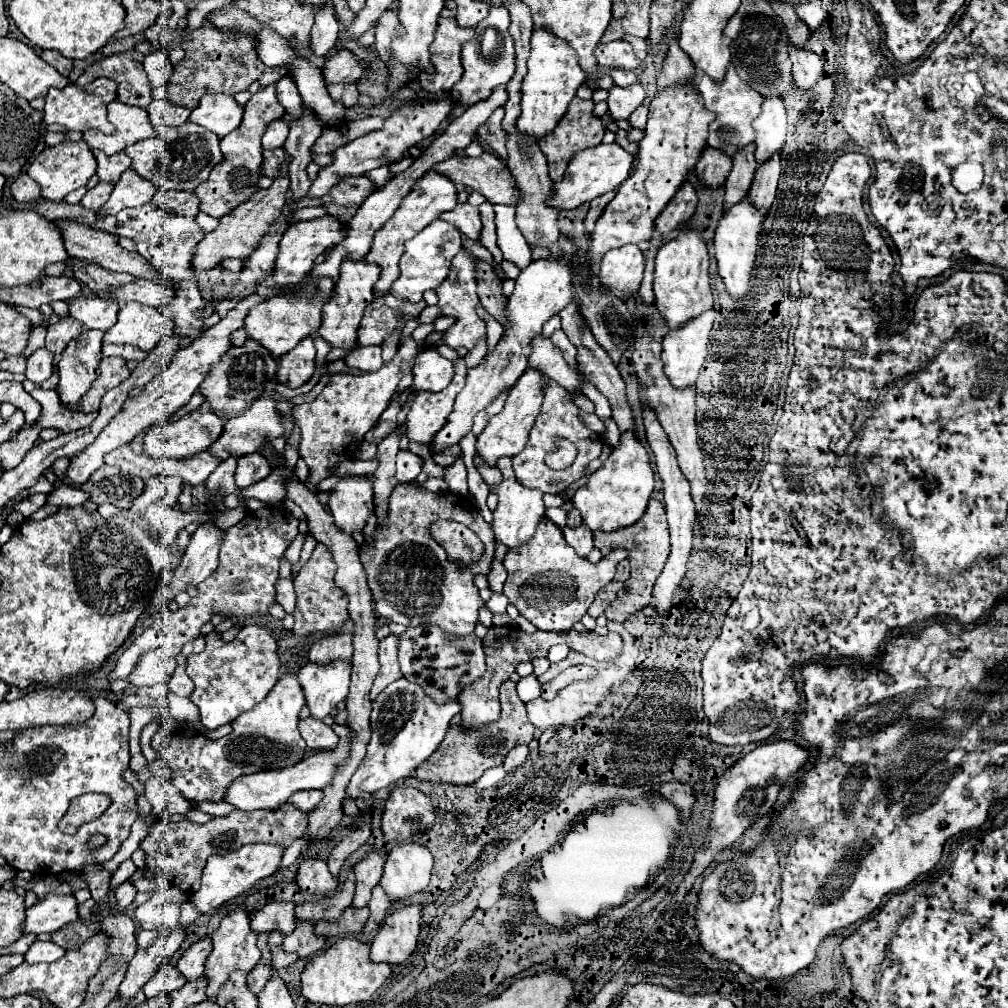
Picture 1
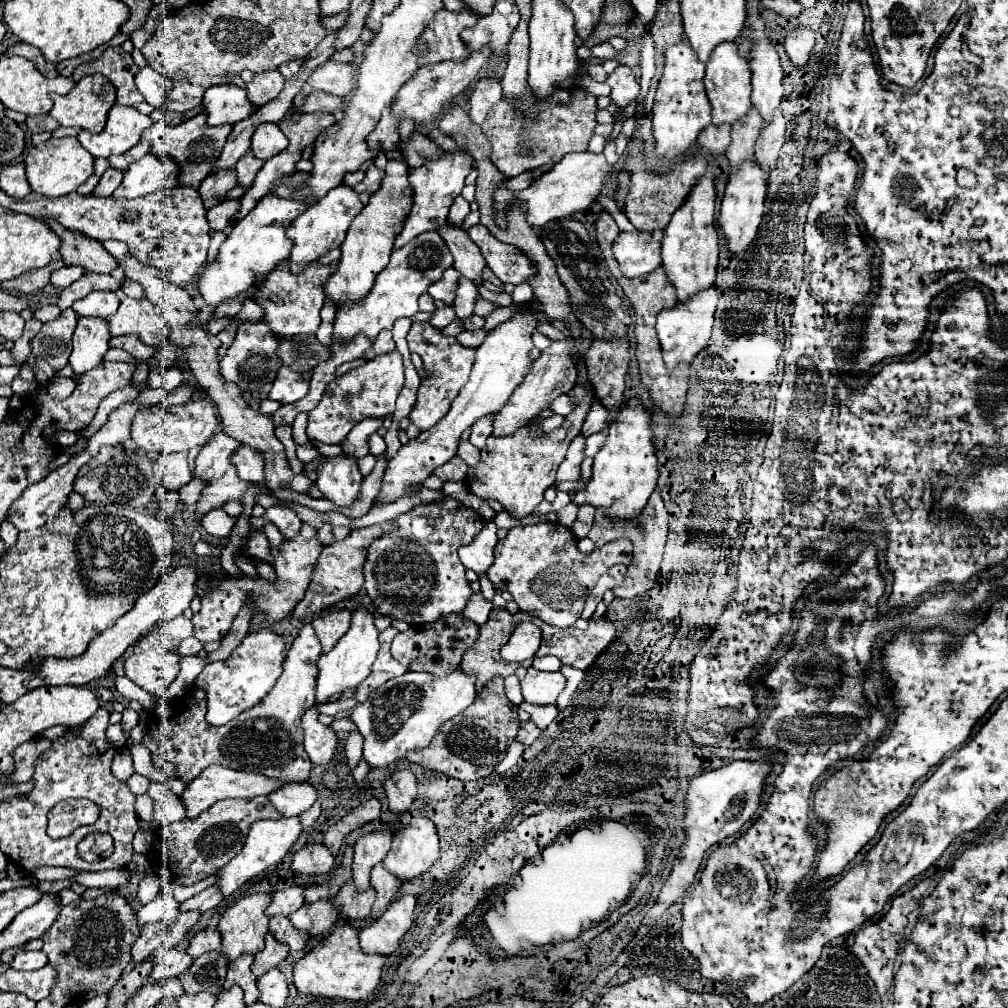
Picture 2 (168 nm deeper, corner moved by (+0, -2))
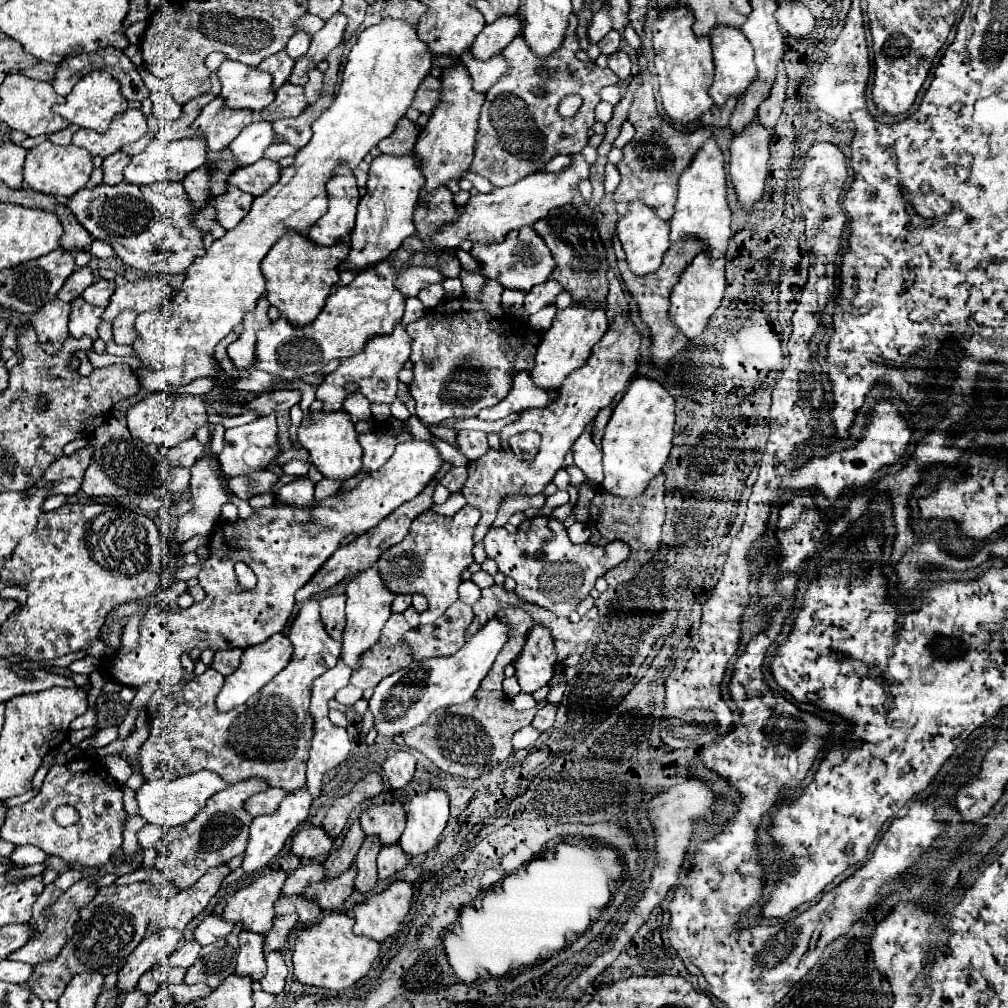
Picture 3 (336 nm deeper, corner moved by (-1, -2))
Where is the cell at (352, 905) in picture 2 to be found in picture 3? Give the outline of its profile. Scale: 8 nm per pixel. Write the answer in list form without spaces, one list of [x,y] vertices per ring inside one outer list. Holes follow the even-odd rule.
[[[367,836],[357,858],[355,858],[355,866],[357,866],[357,878],[355,878],[355,890],[359,892],[371,892],[375,882],[377,882],[377,854],[381,850],[381,842],[377,836]]]

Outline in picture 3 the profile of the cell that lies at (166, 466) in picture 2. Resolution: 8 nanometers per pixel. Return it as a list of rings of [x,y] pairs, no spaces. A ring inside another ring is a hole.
[[[193,436],[185,442],[181,442],[181,446],[173,446],[167,450],[167,464],[169,466],[185,466],[191,468],[201,456],[205,454],[205,446]]]

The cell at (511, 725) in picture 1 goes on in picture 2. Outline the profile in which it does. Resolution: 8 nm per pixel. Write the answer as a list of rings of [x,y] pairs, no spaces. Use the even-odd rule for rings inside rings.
[[[494,678],[484,688],[482,696],[478,696],[476,702],[468,706],[468,710],[464,710],[464,714],[458,714],[442,726],[442,730],[436,734],[436,738],[426,750],[410,752],[406,758],[414,764],[420,764],[426,770],[434,770],[450,778],[458,778],[464,782],[482,780],[490,776],[494,768],[504,760],[508,746],[514,742],[518,730],[518,706],[506,698],[502,678]]]

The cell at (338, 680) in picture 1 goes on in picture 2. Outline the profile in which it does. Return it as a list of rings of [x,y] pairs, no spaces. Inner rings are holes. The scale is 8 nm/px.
[[[358,608],[352,616],[352,626],[350,630],[338,640],[338,644],[328,652],[328,654],[322,654],[320,660],[318,660],[318,680],[316,680],[316,702],[328,702],[332,696],[336,694],[342,694],[346,690],[354,692],[356,686],[370,674],[370,666],[374,664],[376,660],[376,654],[378,654],[378,630],[374,626],[374,616],[366,610],[366,608]]]

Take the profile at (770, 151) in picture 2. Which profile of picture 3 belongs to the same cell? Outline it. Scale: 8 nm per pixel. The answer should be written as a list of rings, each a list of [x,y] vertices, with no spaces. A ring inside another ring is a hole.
[[[783,64],[777,66],[777,78],[773,82],[773,88],[769,92],[769,98],[765,98],[765,102],[761,102],[757,114],[763,126],[767,126],[767,130],[775,130],[775,124],[781,116],[781,106],[785,100],[785,88],[787,88],[787,76],[785,76],[785,68]]]

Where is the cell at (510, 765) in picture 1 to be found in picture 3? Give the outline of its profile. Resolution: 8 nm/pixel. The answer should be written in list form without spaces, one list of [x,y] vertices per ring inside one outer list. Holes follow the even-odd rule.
[[[545,704],[545,706],[537,712],[537,716],[535,716],[535,720],[533,720],[533,726],[539,728],[541,732],[549,730],[549,728],[553,726],[553,722],[555,722],[555,714],[557,714],[557,704]]]

